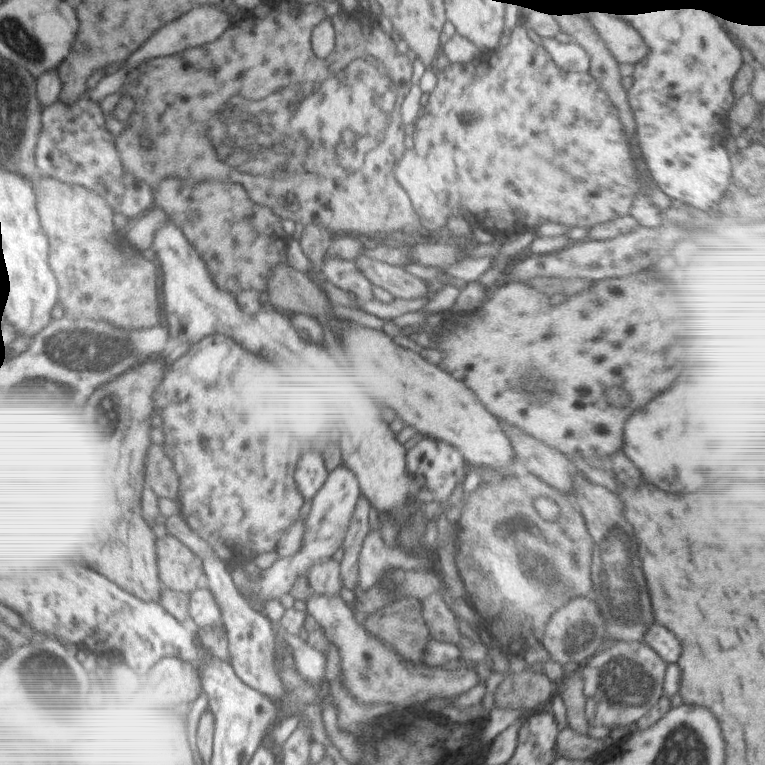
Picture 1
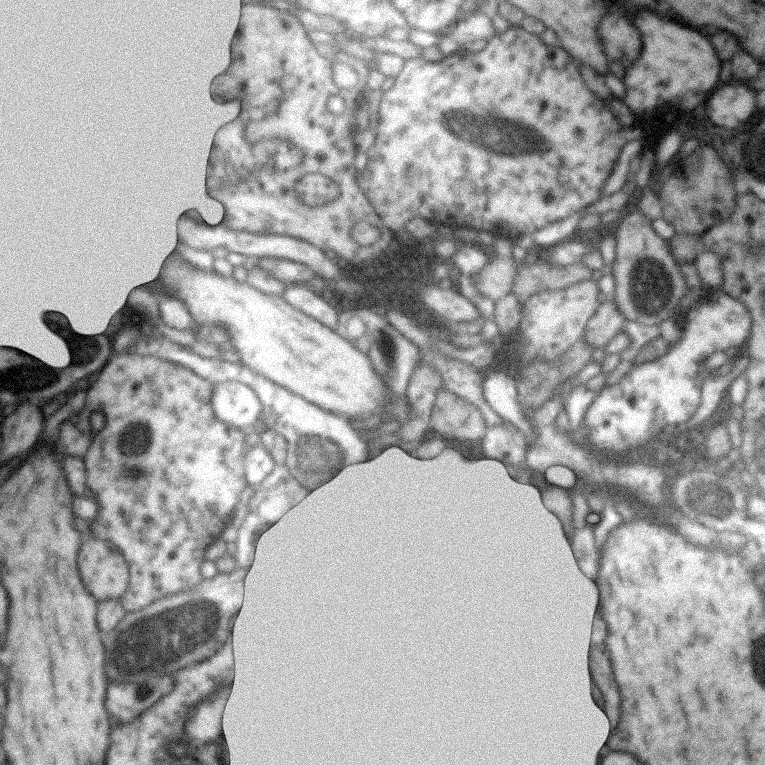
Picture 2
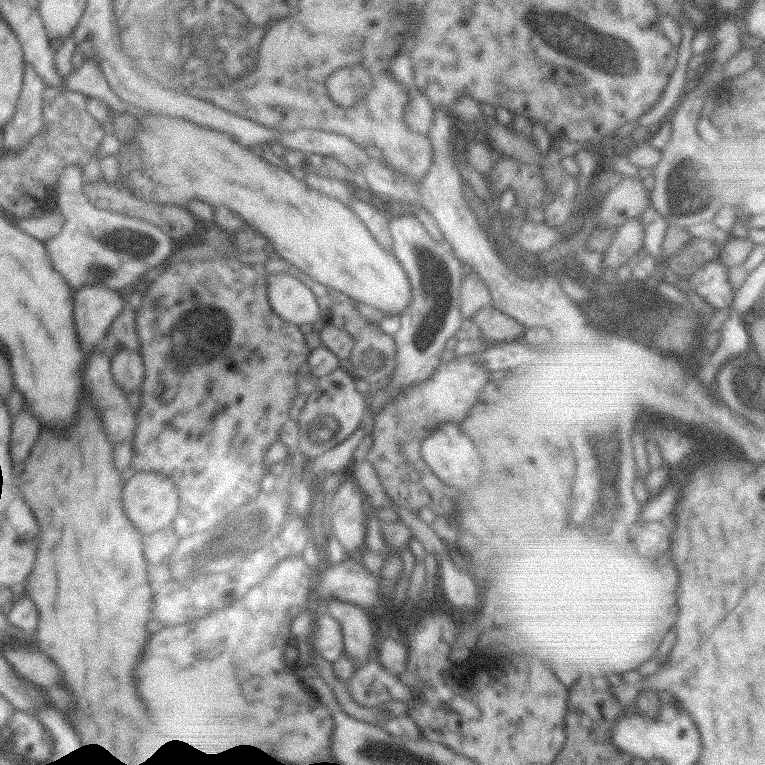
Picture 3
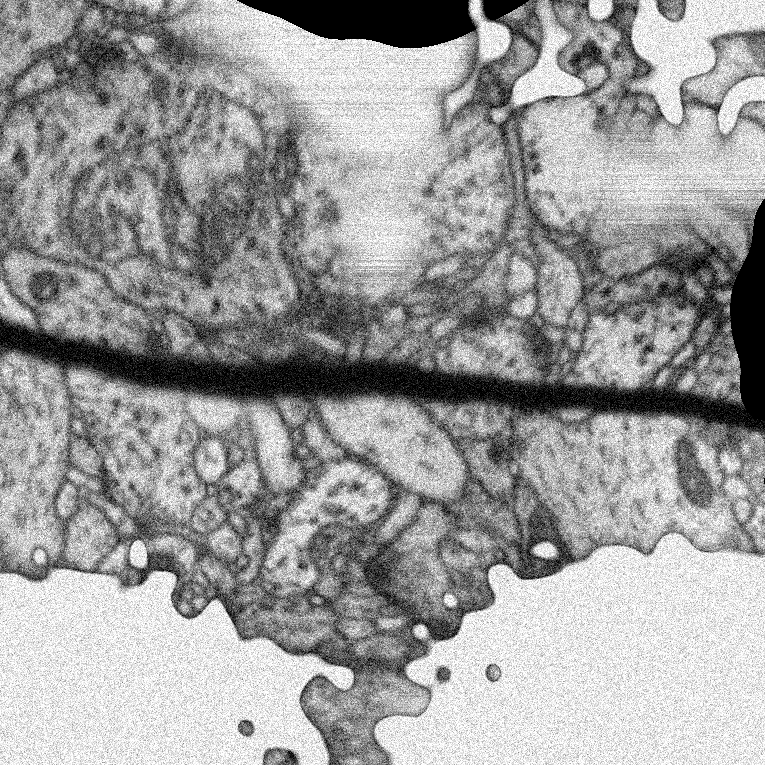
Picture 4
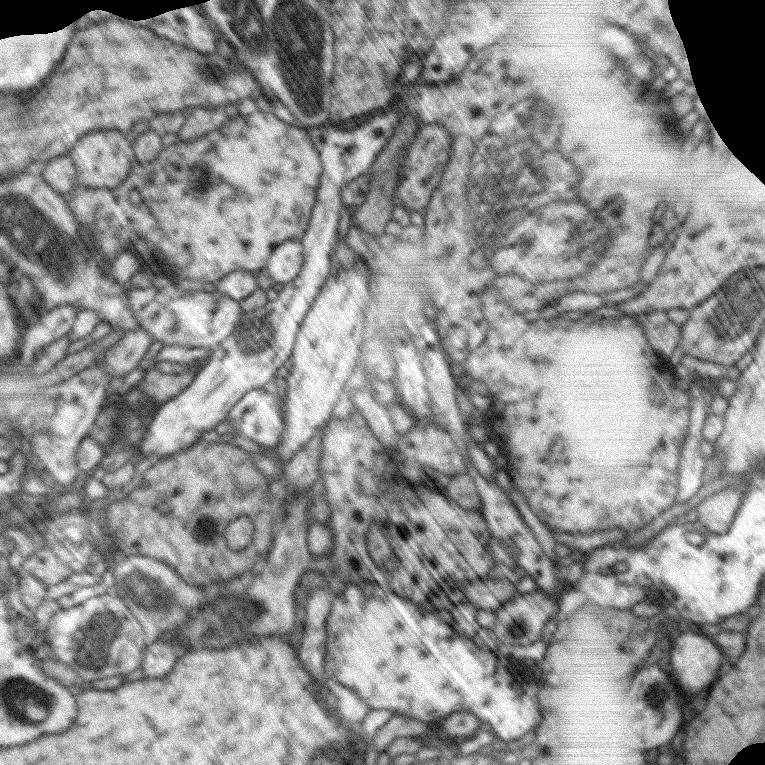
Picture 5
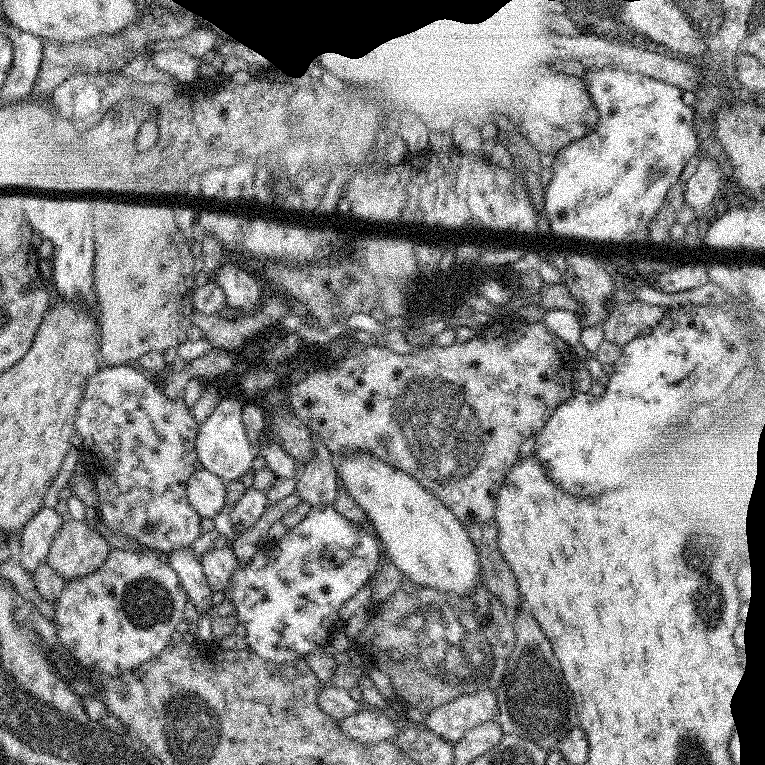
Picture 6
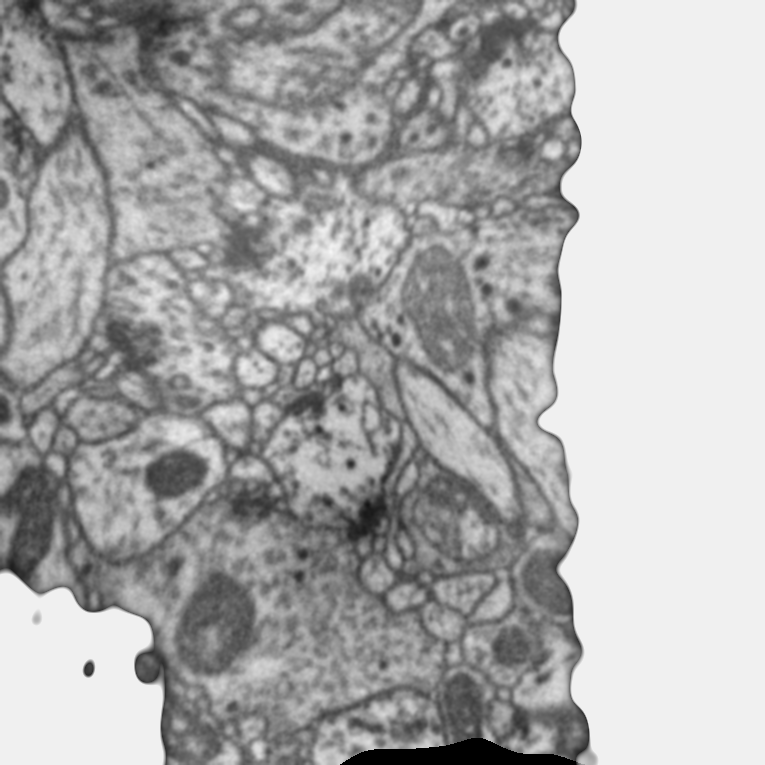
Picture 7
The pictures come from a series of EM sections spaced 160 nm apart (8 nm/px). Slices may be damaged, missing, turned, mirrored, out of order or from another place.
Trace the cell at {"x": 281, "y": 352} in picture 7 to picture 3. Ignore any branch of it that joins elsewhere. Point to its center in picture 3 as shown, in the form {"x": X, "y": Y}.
{"x": 295, "y": 302}

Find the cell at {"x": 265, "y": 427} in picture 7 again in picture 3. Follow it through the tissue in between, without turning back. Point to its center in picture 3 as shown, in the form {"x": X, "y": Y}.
{"x": 346, "y": 512}

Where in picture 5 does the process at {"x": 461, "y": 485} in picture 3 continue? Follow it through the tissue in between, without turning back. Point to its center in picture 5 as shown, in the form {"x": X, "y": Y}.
{"x": 247, "y": 360}

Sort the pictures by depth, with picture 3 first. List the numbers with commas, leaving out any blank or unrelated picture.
3, 2, 5, 1, 4, 6, 7

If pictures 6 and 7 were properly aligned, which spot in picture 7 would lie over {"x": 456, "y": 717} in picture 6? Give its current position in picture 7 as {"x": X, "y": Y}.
{"x": 463, "y": 588}

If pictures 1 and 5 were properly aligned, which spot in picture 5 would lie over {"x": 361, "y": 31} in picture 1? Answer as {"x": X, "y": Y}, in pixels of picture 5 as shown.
{"x": 655, "y": 218}

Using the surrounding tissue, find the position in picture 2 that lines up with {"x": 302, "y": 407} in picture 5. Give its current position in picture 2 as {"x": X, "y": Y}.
{"x": 414, "y": 429}

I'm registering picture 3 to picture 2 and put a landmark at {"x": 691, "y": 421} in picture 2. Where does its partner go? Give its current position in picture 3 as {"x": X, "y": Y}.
{"x": 730, "y": 308}

